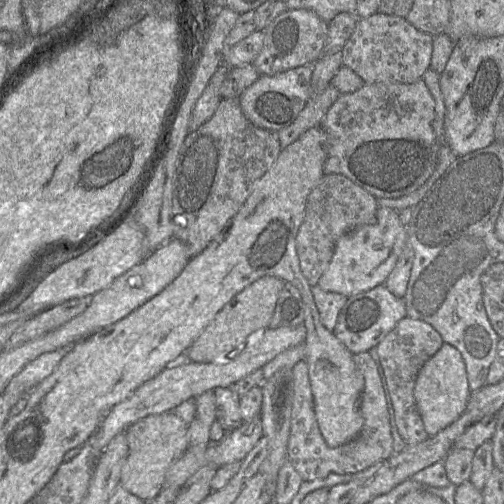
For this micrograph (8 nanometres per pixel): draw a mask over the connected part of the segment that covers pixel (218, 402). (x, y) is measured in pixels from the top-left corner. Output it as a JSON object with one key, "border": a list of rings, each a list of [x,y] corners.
{"border":[[[236,383],[214,389],[216,419],[226,431],[234,431],[243,425],[240,412],[240,396],[236,390]]]}

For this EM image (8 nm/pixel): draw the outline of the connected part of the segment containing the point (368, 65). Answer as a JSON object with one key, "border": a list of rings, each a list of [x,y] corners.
{"border":[[[376,12],[366,18],[358,18],[357,25],[343,47],[342,65],[355,71],[365,83],[412,83],[431,67],[434,36],[413,26],[406,17]]]}

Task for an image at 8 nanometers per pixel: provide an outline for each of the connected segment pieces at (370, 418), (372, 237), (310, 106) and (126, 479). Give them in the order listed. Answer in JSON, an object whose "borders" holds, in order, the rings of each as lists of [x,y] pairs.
{"borders":[[[[368,351],[353,354],[353,360],[364,378],[364,388],[359,399],[363,426],[353,440],[338,447],[329,446],[321,434],[306,360],[302,358],[292,367],[293,403],[287,457],[304,481],[324,479],[330,474],[355,474],[393,454],[389,412],[376,363]]],[[[379,206],[373,223],[352,230],[337,240],[332,259],[320,277],[318,286],[325,291],[350,297],[385,284],[407,243],[407,238],[407,228],[400,221],[399,211]]],[[[329,85],[320,95],[311,98],[296,119],[278,131],[282,149],[296,141],[308,129],[321,125],[322,119],[339,95],[340,92]]],[[[172,411],[149,415],[126,431],[128,454],[121,469],[120,485],[144,501],[152,501],[164,488],[170,466],[189,446],[189,425]]]]}

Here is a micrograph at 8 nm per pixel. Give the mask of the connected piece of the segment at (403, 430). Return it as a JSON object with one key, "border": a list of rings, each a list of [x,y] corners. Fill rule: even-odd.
{"border":[[[405,316],[376,346],[390,393],[396,426],[406,445],[420,443],[429,437],[416,407],[414,387],[420,370],[443,343],[441,335],[431,324]]]}

